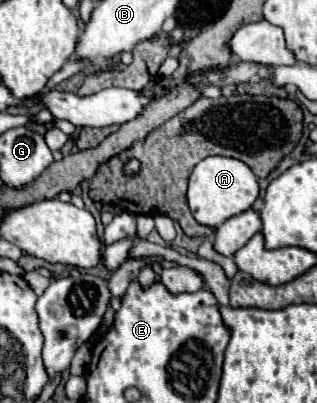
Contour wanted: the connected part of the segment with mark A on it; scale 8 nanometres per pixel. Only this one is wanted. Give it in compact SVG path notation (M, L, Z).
M206 157L202 159L192 175L190 175L190 183L188 183L188 205L190 211L194 215L194 219L200 225L206 227L218 227L220 223L224 223L226 219L244 213L252 207L252 203L258 197L258 181L256 175L252 173L252 169L232 157Z

